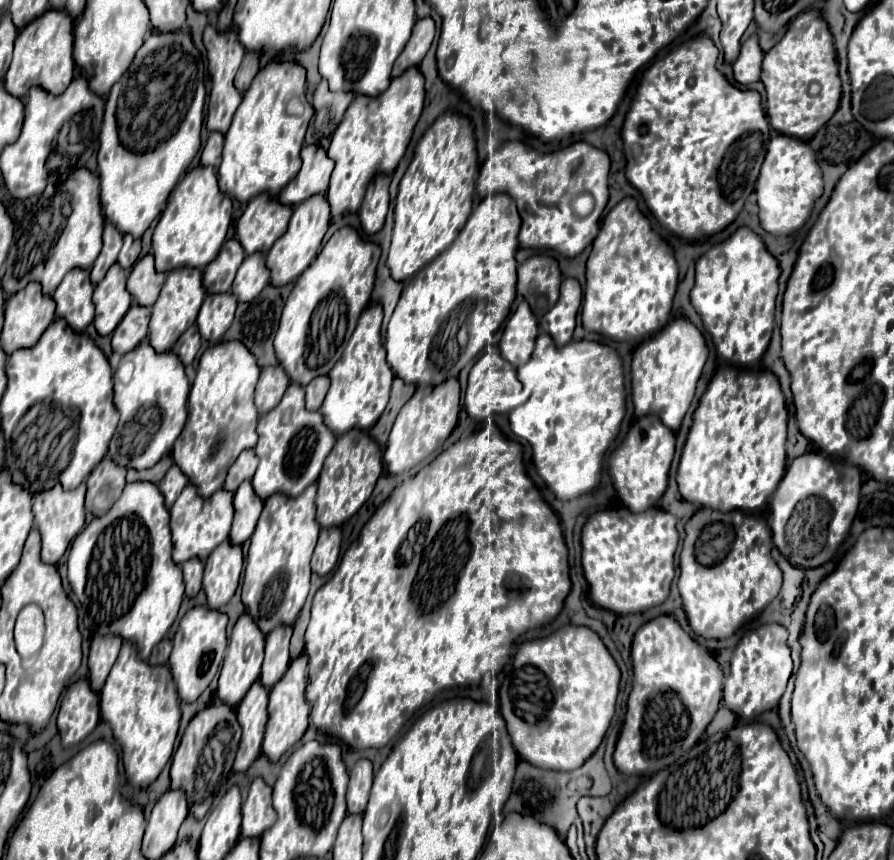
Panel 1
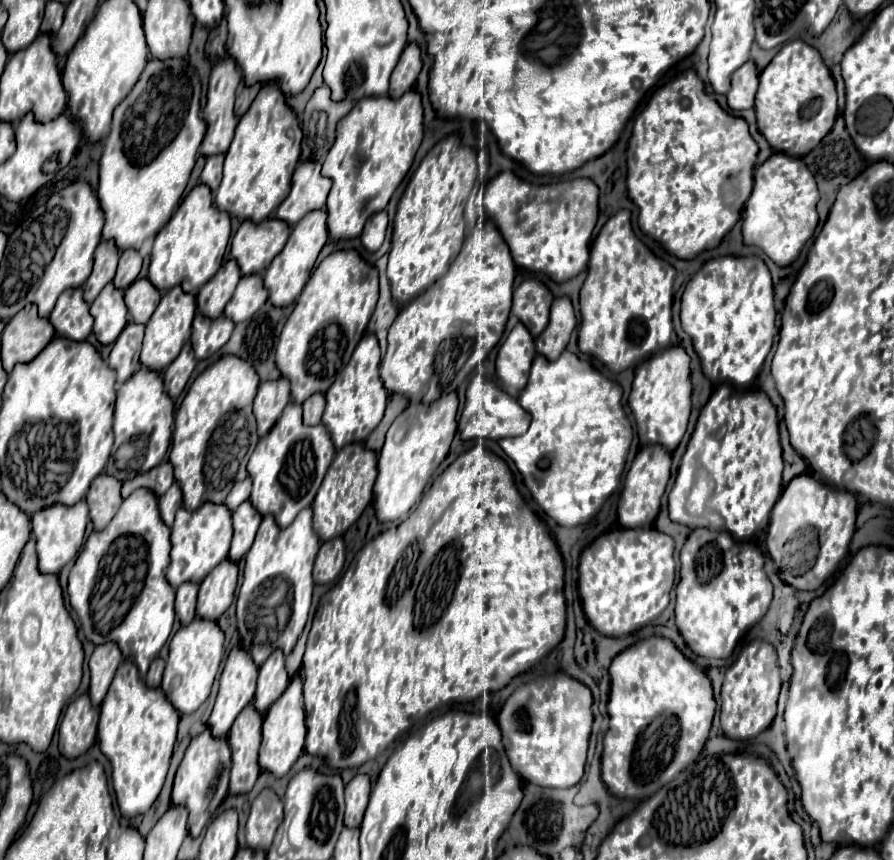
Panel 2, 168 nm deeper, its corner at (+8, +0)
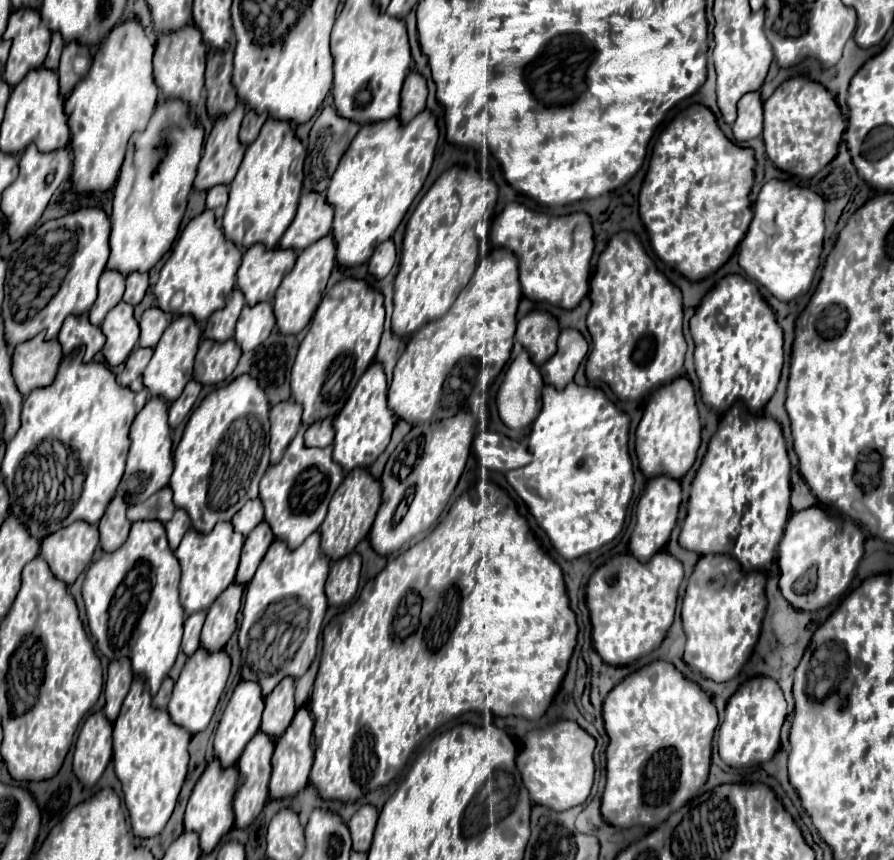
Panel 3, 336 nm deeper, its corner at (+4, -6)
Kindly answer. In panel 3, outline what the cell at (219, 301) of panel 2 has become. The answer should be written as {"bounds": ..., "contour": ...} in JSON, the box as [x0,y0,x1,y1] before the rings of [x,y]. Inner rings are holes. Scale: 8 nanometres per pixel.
{"bounds":[204,288,244,342],"contour":[[[234,288],[232,294],[228,294],[228,302],[224,304],[224,308],[212,312],[212,316],[208,318],[208,322],[204,324],[204,336],[224,342],[228,338],[234,336],[234,324],[240,316],[240,310],[244,306],[244,294],[240,288]]]}

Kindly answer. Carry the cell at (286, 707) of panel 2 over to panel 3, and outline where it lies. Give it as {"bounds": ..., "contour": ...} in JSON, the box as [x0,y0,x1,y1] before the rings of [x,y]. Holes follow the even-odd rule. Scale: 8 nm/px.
{"bounds":[270,706,314,798],"contour":[[[300,706],[290,722],[290,726],[284,730],[280,738],[276,738],[274,754],[272,754],[272,776],[270,776],[270,798],[282,798],[292,796],[300,792],[308,784],[308,774],[314,760],[314,748],[312,748],[312,716],[308,712],[308,706]]]}

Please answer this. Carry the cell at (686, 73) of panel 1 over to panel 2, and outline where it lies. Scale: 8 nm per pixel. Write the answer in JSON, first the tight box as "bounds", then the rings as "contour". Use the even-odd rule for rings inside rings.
{"bounds":[626,70,758,260],"contour":[[[686,70],[682,72],[680,76],[676,76],[672,82],[668,82],[666,86],[662,86],[660,90],[656,90],[656,94],[652,94],[652,98],[648,100],[648,104],[640,110],[640,114],[636,116],[634,120],[634,130],[632,130],[632,138],[630,138],[630,144],[628,144],[628,176],[626,176],[626,184],[628,184],[628,196],[630,200],[640,208],[640,216],[638,216],[638,226],[642,232],[650,234],[656,242],[660,242],[670,254],[674,254],[676,258],[682,258],[682,260],[692,260],[696,258],[700,252],[704,250],[710,250],[710,248],[716,248],[724,236],[732,230],[732,226],[738,222],[740,218],[740,212],[752,192],[752,168],[756,166],[756,156],[758,156],[758,146],[756,142],[752,140],[750,132],[748,132],[748,124],[746,120],[742,118],[734,118],[730,116],[728,112],[724,112],[716,100],[712,100],[710,96],[706,96],[704,92],[704,82],[696,76],[694,70]],[[682,100],[688,100],[690,104],[684,108],[680,102]],[[750,168],[750,170],[748,170]]]}

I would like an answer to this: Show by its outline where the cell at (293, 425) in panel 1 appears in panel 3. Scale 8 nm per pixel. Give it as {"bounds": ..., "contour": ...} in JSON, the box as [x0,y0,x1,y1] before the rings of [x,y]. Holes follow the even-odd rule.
{"bounds":[260,426,344,550],"contour":[[[300,426],[294,440],[288,444],[284,456],[280,462],[270,464],[260,480],[260,500],[264,504],[264,518],[270,524],[274,536],[278,540],[288,542],[288,546],[294,550],[304,542],[308,534],[318,530],[322,524],[328,502],[340,486],[344,472],[342,468],[332,460],[332,446],[326,448],[308,448],[304,446],[304,426]]]}

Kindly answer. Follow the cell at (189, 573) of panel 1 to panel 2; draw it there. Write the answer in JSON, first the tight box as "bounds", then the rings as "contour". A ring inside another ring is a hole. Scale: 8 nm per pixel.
{"bounds":[176,582,198,626],"contour":[[[186,582],[176,590],[176,616],[180,618],[182,626],[188,626],[196,616],[196,598],[198,598],[198,584]]]}

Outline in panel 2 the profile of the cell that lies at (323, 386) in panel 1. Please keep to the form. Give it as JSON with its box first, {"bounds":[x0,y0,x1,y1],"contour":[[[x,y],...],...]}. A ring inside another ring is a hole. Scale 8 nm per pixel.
{"bounds":[304,394,326,426],"contour":[[[314,394],[310,396],[304,404],[304,424],[308,426],[316,426],[322,422],[322,414],[324,414],[324,408],[326,408],[326,400],[324,400],[324,394]]]}

